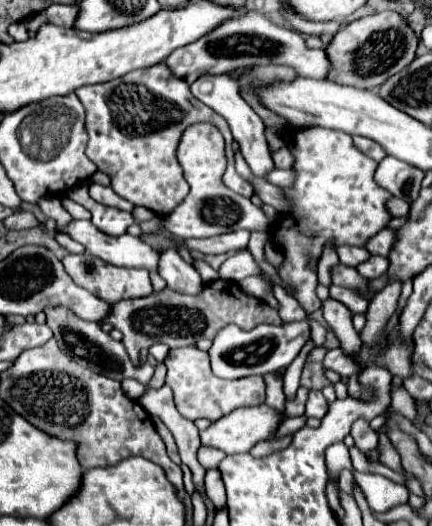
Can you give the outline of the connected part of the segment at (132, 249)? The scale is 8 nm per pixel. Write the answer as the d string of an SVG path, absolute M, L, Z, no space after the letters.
M72 220L68 226L62 228L62 232L80 242L92 256L98 256L108 264L148 270L158 268L158 252L130 234L118 238L102 234L92 226L90 220Z

